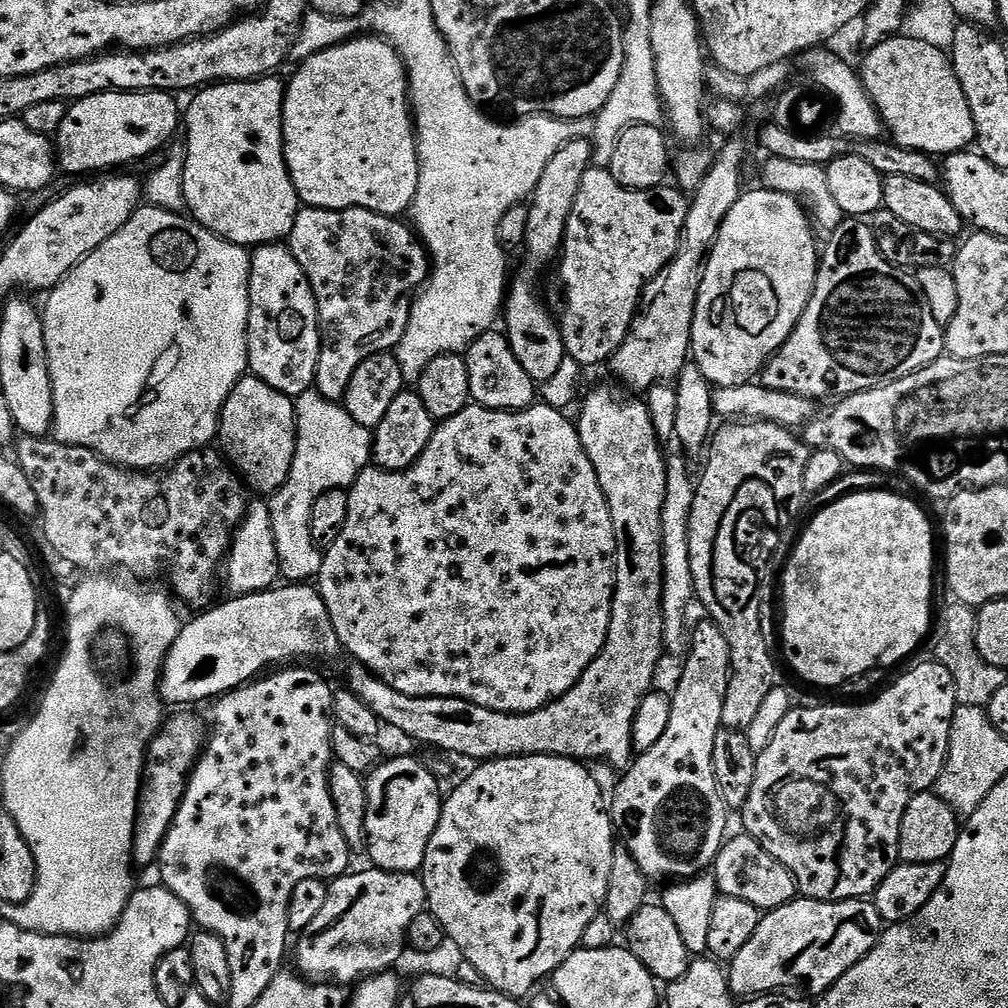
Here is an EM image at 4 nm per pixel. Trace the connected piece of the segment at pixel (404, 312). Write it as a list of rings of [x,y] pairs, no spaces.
[[[307,206],[301,207],[296,215],[294,230],[288,235],[286,246],[294,254],[298,266],[302,266],[314,290],[320,315],[320,357],[315,391],[321,392],[327,400],[343,401],[346,386],[350,386],[350,374],[354,374],[366,358],[395,349],[408,329],[412,305],[430,275],[428,250],[403,219],[383,216],[365,208],[330,210]]]

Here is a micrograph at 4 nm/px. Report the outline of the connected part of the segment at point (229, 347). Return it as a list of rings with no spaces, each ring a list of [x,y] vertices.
[[[176,146],[169,154],[168,158],[161,164],[160,169],[154,171],[147,184],[144,186],[144,196],[156,206],[160,208],[141,207],[130,217],[120,229],[110,238],[106,238],[106,242],[102,242],[102,246],[98,246],[98,250],[94,250],[88,255],[82,263],[74,266],[74,270],[70,270],[68,277],[61,282],[57,288],[51,289],[47,293],[48,305],[43,305],[42,319],[44,321],[44,337],[46,338],[46,350],[48,351],[48,369],[50,370],[50,378],[54,386],[54,429],[55,439],[61,444],[73,444],[74,446],[82,446],[88,448],[92,452],[97,452],[103,460],[109,460],[111,464],[118,464],[121,468],[134,468],[137,470],[163,470],[176,461],[181,460],[188,452],[199,452],[201,448],[207,448],[217,439],[220,430],[220,411],[226,402],[226,398],[230,394],[230,390],[234,390],[234,386],[245,376],[249,371],[248,366],[248,319],[250,318],[250,290],[248,283],[250,282],[250,259],[249,249],[243,248],[241,244],[231,244],[228,240],[223,240],[221,236],[215,236],[210,230],[206,230],[201,224],[197,224],[195,220],[187,215],[179,216],[178,211],[185,209],[184,203],[184,176],[185,176],[185,154],[187,149],[183,146]]]

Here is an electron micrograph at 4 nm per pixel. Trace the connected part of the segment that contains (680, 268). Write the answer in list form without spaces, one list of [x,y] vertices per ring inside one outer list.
[[[740,138],[729,139],[732,141],[720,153],[715,153],[706,178],[702,178],[702,182],[691,193],[686,222],[680,235],[680,247],[659,277],[660,289],[653,294],[648,309],[646,304],[637,315],[632,331],[612,355],[610,367],[613,374],[621,380],[619,383],[625,389],[633,393],[644,394],[656,384],[675,381],[685,364],[689,363],[692,319],[704,277],[706,257],[712,251],[722,222],[726,222],[726,214],[734,210],[734,202],[738,202],[742,195],[740,175],[744,172],[744,144],[736,139]]]

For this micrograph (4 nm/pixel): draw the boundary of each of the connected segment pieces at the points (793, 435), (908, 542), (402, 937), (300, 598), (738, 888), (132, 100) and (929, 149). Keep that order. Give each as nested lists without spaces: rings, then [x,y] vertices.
[[[750,420],[747,422],[728,422],[715,429],[710,440],[710,447],[707,449],[708,465],[704,468],[704,473],[698,476],[695,481],[696,493],[694,494],[694,506],[690,510],[690,522],[688,523],[688,537],[690,538],[690,570],[694,578],[696,587],[694,596],[705,608],[707,619],[714,621],[718,630],[726,634],[726,643],[730,645],[730,662],[732,663],[732,673],[728,676],[728,693],[726,702],[722,702],[722,725],[728,730],[748,730],[755,725],[758,718],[758,710],[762,710],[762,702],[766,702],[766,697],[770,690],[778,687],[776,680],[776,660],[772,657],[772,648],[768,645],[768,640],[760,631],[764,628],[764,603],[768,600],[768,595],[772,592],[772,587],[777,587],[778,573],[786,560],[786,548],[784,552],[784,535],[788,532],[788,527],[792,524],[792,519],[800,512],[800,507],[804,504],[806,493],[804,490],[804,479],[806,478],[806,462],[810,455],[810,449],[803,439],[793,429],[783,428],[770,422],[761,420]]]
[[[898,494],[898,495],[896,495],[896,496],[856,496],[856,500],[842,500],[842,502],[834,502],[834,506],[826,506],[826,510],[822,510],[822,511],[821,511],[821,512],[816,512],[816,513],[815,513],[815,515],[813,515],[813,517],[814,517],[814,518],[813,518],[813,520],[812,520],[812,521],[810,521],[810,522],[809,522],[809,524],[808,524],[808,529],[806,529],[806,530],[805,530],[805,532],[804,532],[804,533],[802,533],[802,534],[801,534],[801,536],[800,536],[800,541],[798,541],[798,542],[797,542],[797,544],[796,544],[796,549],[794,549],[794,550],[793,550],[793,552],[792,552],[792,549],[791,549],[791,552],[790,552],[790,555],[789,555],[789,556],[788,556],[788,557],[787,557],[787,560],[786,560],[786,567],[785,567],[785,568],[784,568],[784,569],[783,569],[783,572],[782,572],[782,588],[783,588],[783,584],[784,584],[784,656],[785,656],[785,658],[786,658],[786,659],[788,659],[788,664],[789,664],[789,666],[790,666],[790,667],[792,667],[792,668],[793,668],[793,670],[794,670],[794,671],[796,671],[796,672],[797,672],[797,674],[798,674],[798,675],[800,675],[800,676],[801,676],[801,678],[802,678],[802,679],[804,679],[804,680],[805,680],[805,682],[806,682],[806,683],[808,683],[808,684],[817,684],[817,686],[818,686],[818,687],[820,687],[820,688],[834,688],[834,690],[836,690],[836,689],[839,689],[839,688],[840,688],[840,687],[841,687],[841,685],[842,685],[842,684],[844,684],[844,683],[845,683],[845,682],[847,682],[847,680],[848,680],[848,679],[852,679],[852,678],[857,678],[857,676],[858,676],[858,675],[862,675],[862,674],[866,674],[866,672],[867,672],[867,671],[868,671],[868,670],[874,670],[874,669],[875,669],[875,668],[882,668],[882,669],[887,669],[887,668],[888,668],[888,667],[889,667],[889,665],[888,665],[888,664],[896,664],[896,663],[898,663],[898,662],[899,662],[899,660],[904,660],[904,659],[906,659],[906,658],[907,658],[907,656],[908,656],[908,655],[910,655],[910,654],[911,654],[911,652],[912,652],[912,651],[914,651],[914,650],[915,650],[915,648],[916,648],[916,647],[918,647],[918,646],[919,646],[919,644],[920,644],[920,643],[922,643],[922,642],[923,642],[923,640],[924,640],[924,635],[926,635],[926,634],[927,634],[927,632],[928,632],[928,623],[930,623],[930,622],[931,622],[931,620],[932,620],[932,623],[933,623],[933,620],[934,620],[934,612],[933,612],[933,616],[932,616],[932,524],[931,524],[931,522],[930,522],[930,521],[928,521],[928,516],[927,516],[927,514],[926,514],[926,513],[924,513],[924,512],[923,512],[923,510],[922,510],[922,509],[920,509],[920,508],[919,508],[919,506],[918,506],[918,505],[916,505],[916,504],[915,504],[915,502],[914,502],[914,501],[912,501],[912,500],[907,500],[907,498],[906,498],[906,497],[907,497],[907,495],[904,495],[904,494]]]
[[[369,867],[369,872],[356,872],[337,876],[328,884],[326,906],[308,922],[299,933],[300,941],[295,941],[296,964],[299,975],[313,981],[337,980],[340,984],[355,985],[357,982],[375,976],[377,972],[389,971],[400,960],[400,951],[405,951],[408,927],[420,912],[425,911],[428,895],[423,879],[411,872],[382,872]]]
[[[292,582],[289,583],[287,586],[288,588],[280,588],[281,586],[273,586],[271,588],[268,588],[265,592],[249,592],[247,594],[236,594],[233,595],[231,598],[233,600],[228,600],[225,602],[225,604],[220,604],[217,606],[217,608],[209,607],[207,610],[209,612],[204,612],[201,614],[201,616],[196,616],[193,618],[192,621],[185,623],[183,627],[181,627],[180,633],[178,634],[178,638],[174,642],[174,646],[170,646],[170,650],[168,651],[168,656],[164,660],[164,670],[160,674],[160,698],[164,701],[165,705],[172,706],[172,704],[180,704],[176,706],[196,706],[192,704],[196,704],[199,702],[199,700],[208,700],[211,701],[213,698],[219,698],[224,695],[225,692],[235,692],[247,685],[249,682],[255,681],[252,680],[255,678],[256,675],[259,674],[260,671],[263,670],[263,668],[268,668],[271,666],[271,664],[280,664],[276,666],[284,666],[287,665],[289,662],[300,662],[303,660],[300,660],[303,658],[303,656],[328,656],[331,654],[332,651],[337,651],[338,648],[338,641],[336,638],[336,631],[332,629],[332,619],[328,617],[328,611],[326,610],[326,602],[322,597],[320,597],[319,591],[311,583],[308,582]]]
[[[737,835],[725,839],[723,848],[716,856],[714,865],[716,887],[723,895],[742,898],[761,910],[780,908],[797,899],[796,879],[758,843],[755,836]]]
[[[103,92],[75,101],[54,137],[59,167],[68,172],[96,172],[99,168],[116,168],[158,151],[175,134],[176,127],[179,124],[181,127],[182,108],[176,105],[176,100],[171,92]]]
[[[897,34],[888,37],[880,44],[873,44],[867,49],[864,65],[859,65],[860,81],[870,94],[874,106],[880,111],[880,119],[895,143],[915,152],[926,152],[933,158],[947,158],[953,152],[965,151],[975,141],[976,127],[962,94],[962,86],[952,69],[952,62],[947,51],[936,49],[927,42],[920,42],[909,34]]]

